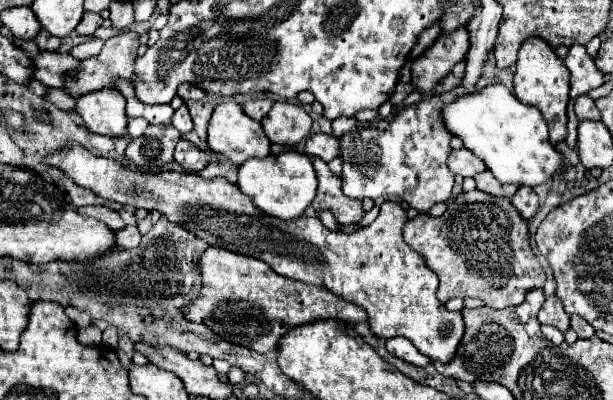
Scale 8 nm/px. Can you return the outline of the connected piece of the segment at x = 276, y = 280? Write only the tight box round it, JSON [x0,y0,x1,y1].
[184,247,368,353]

